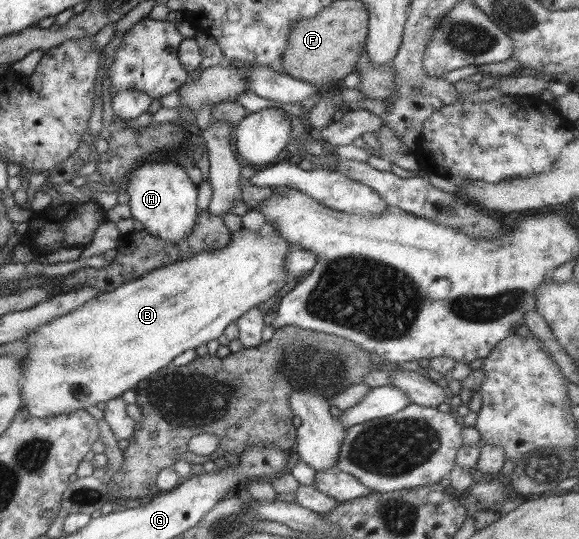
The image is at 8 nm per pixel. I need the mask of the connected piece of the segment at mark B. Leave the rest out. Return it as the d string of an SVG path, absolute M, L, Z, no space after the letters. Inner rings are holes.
M241 227L237 231L231 232L228 244L224 248L220 248L220 250L196 252L196 254L184 258L184 260L178 260L174 264L154 269L138 279L114 287L114 290L100 293L98 298L92 298L84 302L78 309L72 310L66 313L66 315L60 315L60 317L56 317L52 321L42 323L42 325L36 327L34 331L30 331L23 338L23 341L26 342L26 354L20 358L20 362L22 362L22 375L18 379L20 399L22 400L20 401L20 407L24 408L34 418L46 418L46 416L58 416L58 414L66 415L68 412L72 412L72 410L83 409L86 406L95 405L97 402L105 403L110 398L120 396L126 390L134 389L142 379L148 378L150 375L158 372L158 370L164 370L165 366L170 365L174 357L184 352L184 350L195 349L208 341L216 340L230 322L240 318L250 308L262 304L272 295L276 296L280 290L286 290L292 284L291 276L283 270L284 255L288 254L290 248L292 248L292 244L282 240L274 228L263 227L263 230L257 233Z

